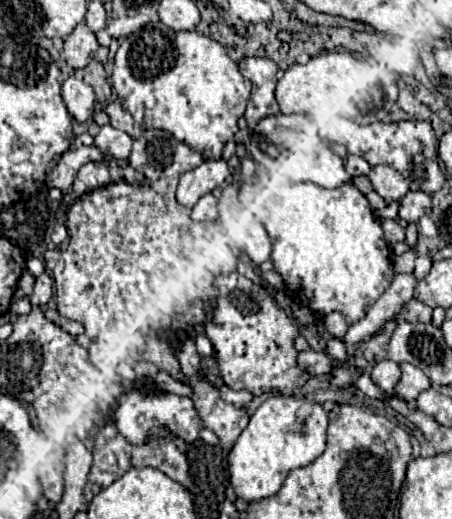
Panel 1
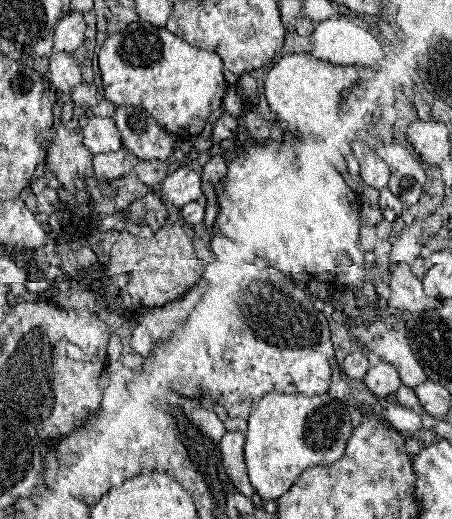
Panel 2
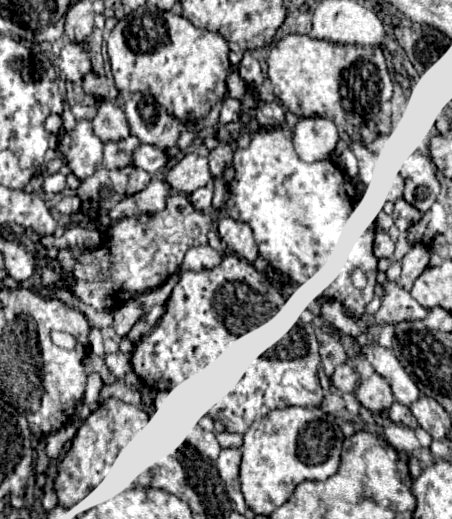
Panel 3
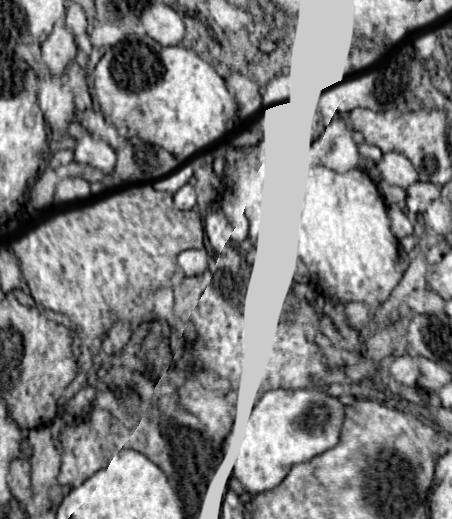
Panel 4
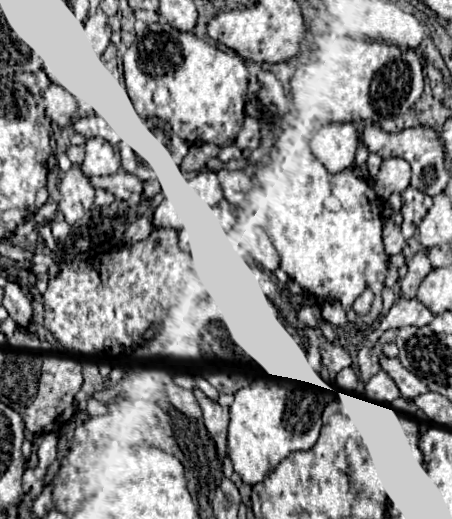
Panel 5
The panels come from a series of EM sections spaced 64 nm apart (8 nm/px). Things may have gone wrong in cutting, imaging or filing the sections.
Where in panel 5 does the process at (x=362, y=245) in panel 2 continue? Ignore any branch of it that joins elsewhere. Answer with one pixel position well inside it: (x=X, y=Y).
(x=395, y=244)

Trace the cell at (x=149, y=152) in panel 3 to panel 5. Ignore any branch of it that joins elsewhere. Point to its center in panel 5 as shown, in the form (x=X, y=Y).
(x=123, y=186)

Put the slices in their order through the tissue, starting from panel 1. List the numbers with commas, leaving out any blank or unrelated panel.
1, 4, 5, 3, 2

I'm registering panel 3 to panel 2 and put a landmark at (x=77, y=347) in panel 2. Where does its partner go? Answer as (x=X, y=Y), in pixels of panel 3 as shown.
(x=61, y=334)

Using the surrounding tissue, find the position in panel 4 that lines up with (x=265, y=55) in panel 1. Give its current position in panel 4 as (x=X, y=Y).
(x=248, y=69)

